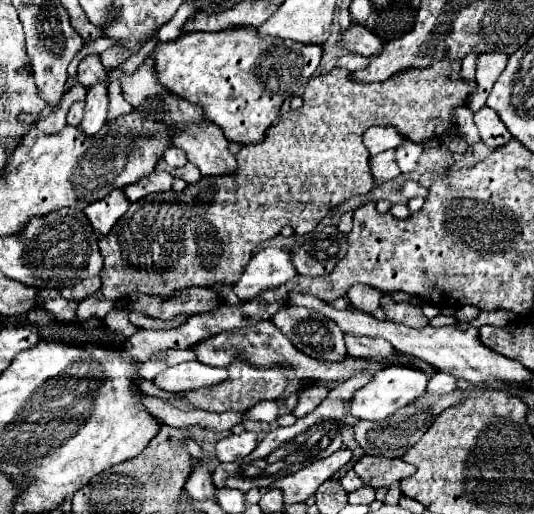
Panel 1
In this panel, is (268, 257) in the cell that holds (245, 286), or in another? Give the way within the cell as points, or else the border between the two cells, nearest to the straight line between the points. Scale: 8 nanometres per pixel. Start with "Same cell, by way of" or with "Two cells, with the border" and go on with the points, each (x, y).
Same cell, by way of (254, 279)

